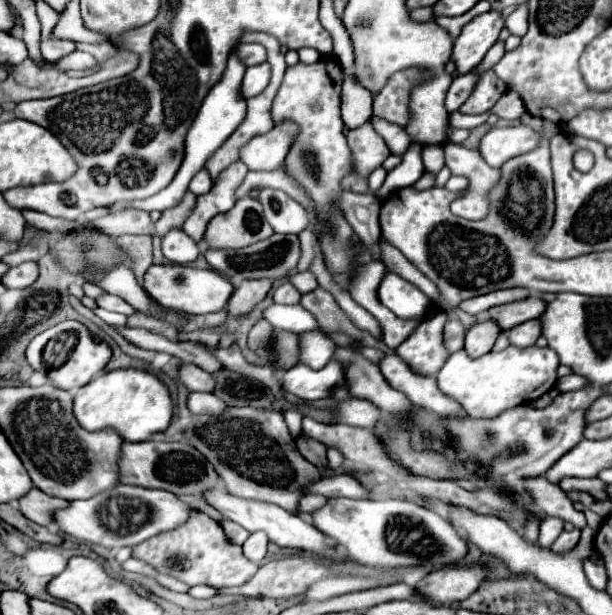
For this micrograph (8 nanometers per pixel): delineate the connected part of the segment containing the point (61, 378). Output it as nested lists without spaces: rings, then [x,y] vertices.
[[[66,320],[46,332],[74,332],[78,338],[76,346],[68,354],[68,360],[60,368],[44,368],[52,384],[62,390],[82,388],[92,382],[94,376],[106,368],[112,356],[110,346],[106,342],[96,340],[82,322]]]

